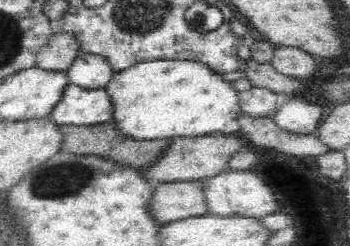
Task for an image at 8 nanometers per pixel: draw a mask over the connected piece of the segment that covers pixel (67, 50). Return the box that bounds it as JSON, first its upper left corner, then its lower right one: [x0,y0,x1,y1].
[36,32,80,71]

